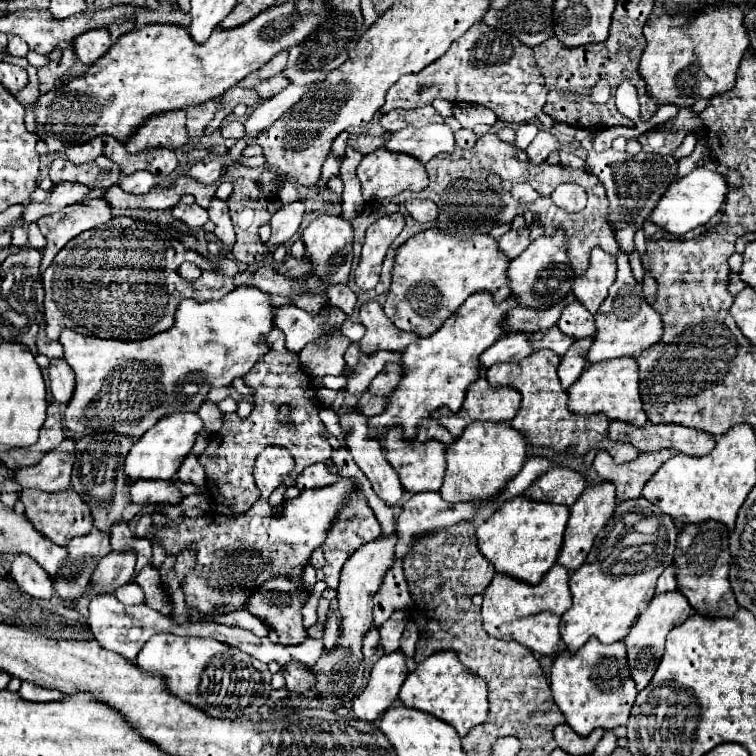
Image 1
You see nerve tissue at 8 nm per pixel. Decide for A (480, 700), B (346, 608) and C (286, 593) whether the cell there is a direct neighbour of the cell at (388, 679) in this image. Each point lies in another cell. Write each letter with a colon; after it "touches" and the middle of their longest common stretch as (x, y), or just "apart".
A: touches (400, 686)
B: touches (357, 695)
C: apart

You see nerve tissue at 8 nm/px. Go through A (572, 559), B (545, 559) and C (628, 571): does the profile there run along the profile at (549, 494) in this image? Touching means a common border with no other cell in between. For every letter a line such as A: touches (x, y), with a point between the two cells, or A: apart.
A: touches (579, 496)
B: touches (545, 501)
C: apart

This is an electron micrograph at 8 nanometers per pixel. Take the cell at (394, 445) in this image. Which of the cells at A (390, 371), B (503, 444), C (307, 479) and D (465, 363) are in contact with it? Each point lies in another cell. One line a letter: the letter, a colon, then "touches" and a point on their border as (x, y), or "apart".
A: apart
B: touches (444, 468)
C: apart
D: touches (402, 429)

